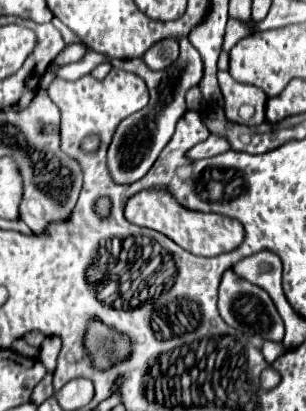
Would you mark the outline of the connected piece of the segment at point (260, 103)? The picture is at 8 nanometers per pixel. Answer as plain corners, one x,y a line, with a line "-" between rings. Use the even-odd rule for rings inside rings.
221,72
221,92
225,98
225,116
233,122
245,124
245,126
259,126
261,122
265,122
265,102
267,96
263,90
249,86
249,84
241,84
237,80
233,80
227,72
-
241,106
249,106
249,116
243,116
239,110

